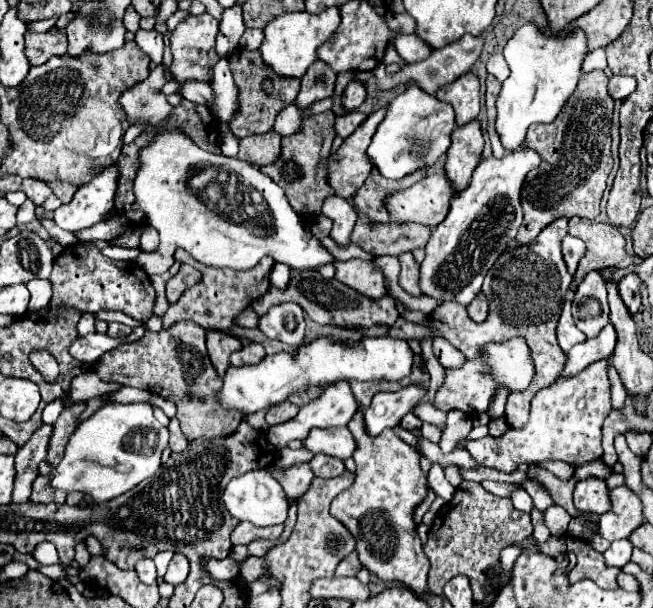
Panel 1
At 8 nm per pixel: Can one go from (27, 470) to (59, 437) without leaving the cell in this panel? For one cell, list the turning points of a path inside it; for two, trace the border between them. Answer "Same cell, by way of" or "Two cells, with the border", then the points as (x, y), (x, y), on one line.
Two cells, with the border (46, 460), (48, 456), (48, 449), (51, 443), (53, 426)

